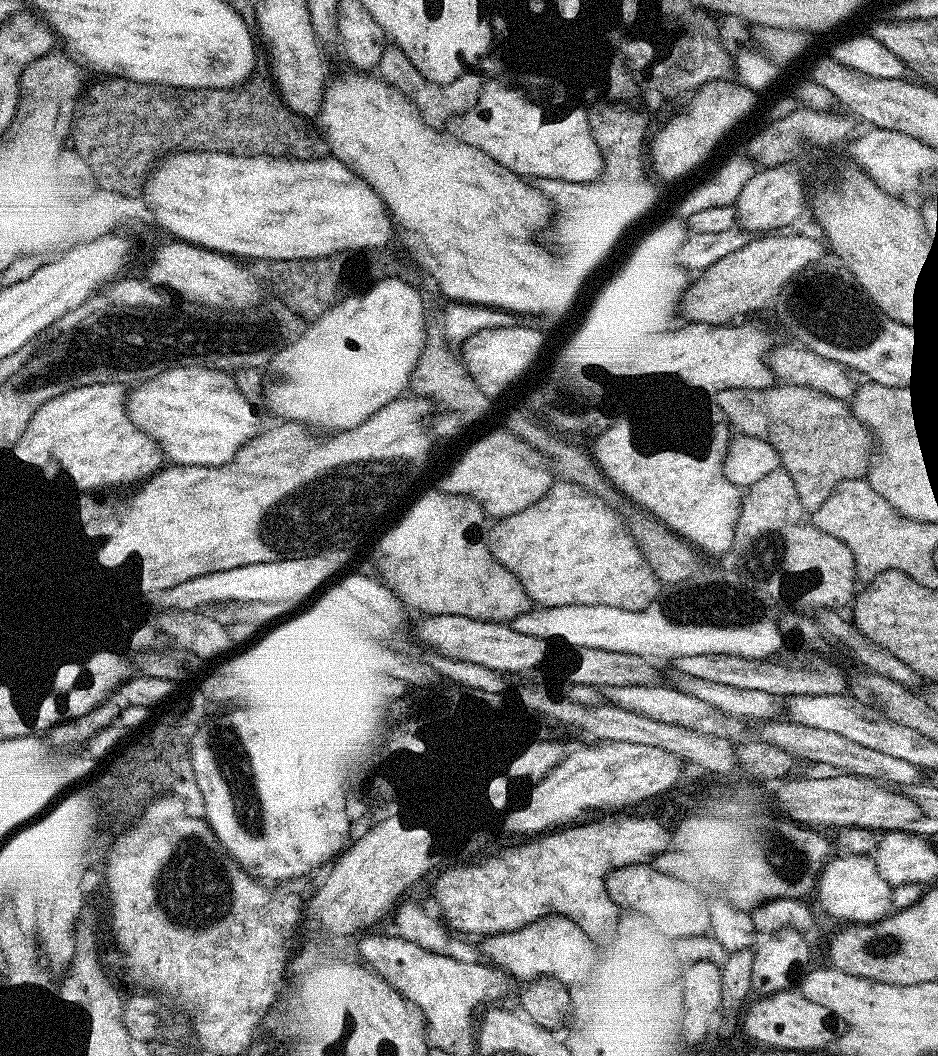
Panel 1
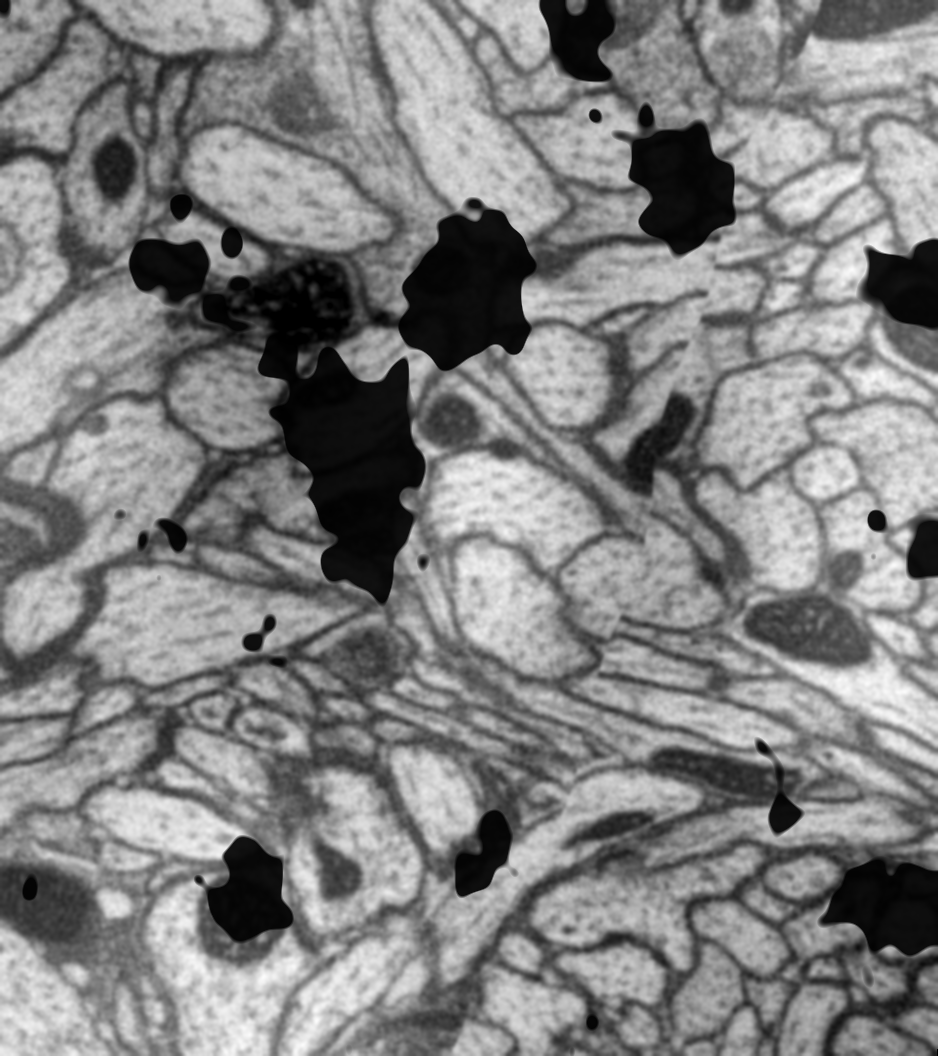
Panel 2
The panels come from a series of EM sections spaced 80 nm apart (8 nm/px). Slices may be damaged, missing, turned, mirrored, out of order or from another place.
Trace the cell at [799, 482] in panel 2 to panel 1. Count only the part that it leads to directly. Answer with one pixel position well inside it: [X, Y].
[750, 460]

